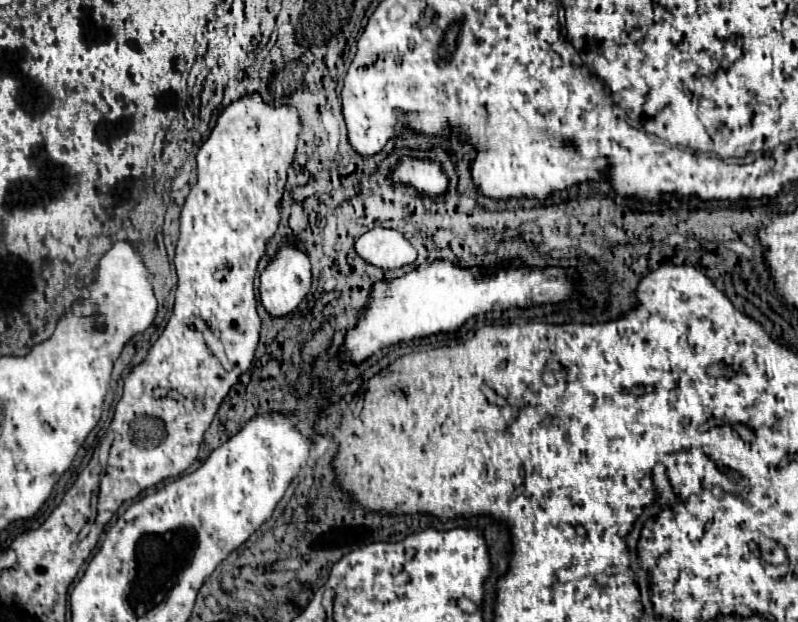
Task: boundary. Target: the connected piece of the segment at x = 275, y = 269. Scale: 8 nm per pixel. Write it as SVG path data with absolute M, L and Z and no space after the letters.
M284 245L278 251L276 259L260 275L260 301L270 317L286 317L304 301L304 297L310 293L310 285L312 285L312 275L310 275L308 255L292 245Z

